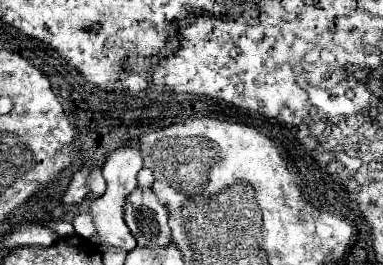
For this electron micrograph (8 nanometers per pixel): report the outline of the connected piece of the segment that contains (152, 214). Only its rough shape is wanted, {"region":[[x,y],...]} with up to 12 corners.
{"region":[[150,187],[126,197],[124,221],[140,247],[170,241],[168,211]]}

